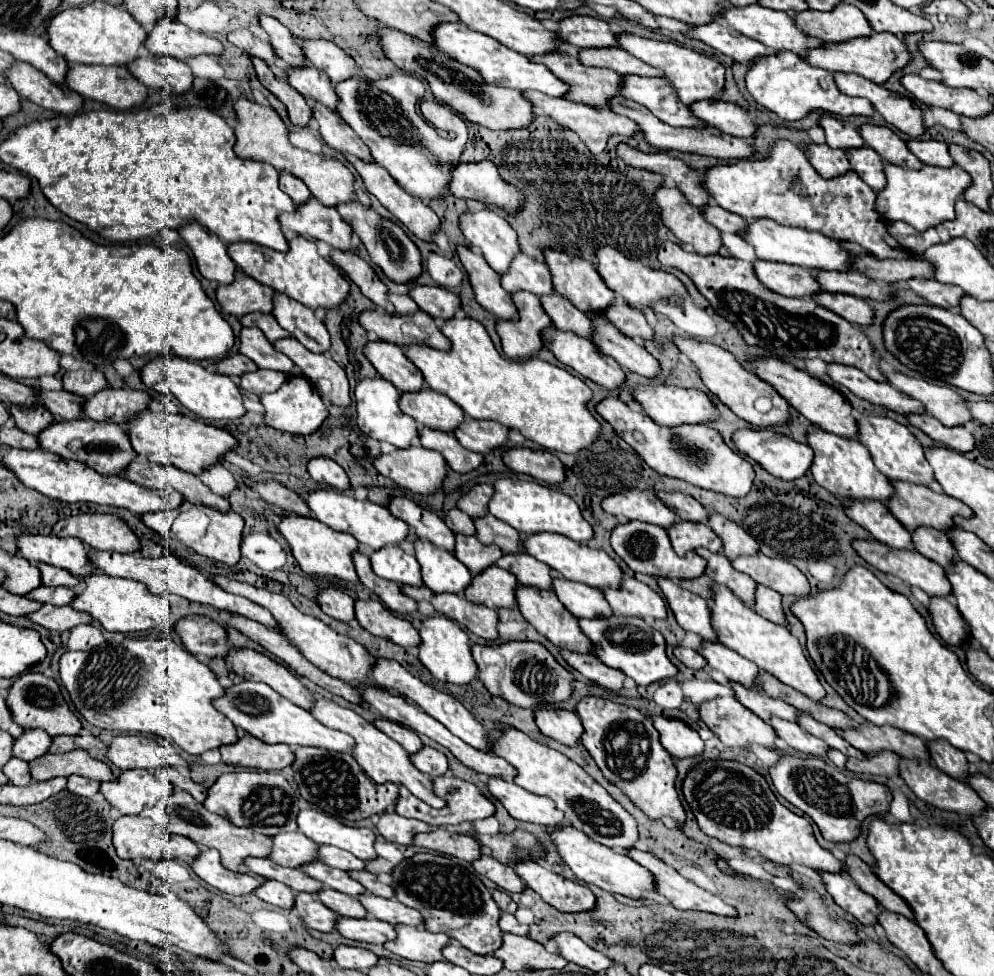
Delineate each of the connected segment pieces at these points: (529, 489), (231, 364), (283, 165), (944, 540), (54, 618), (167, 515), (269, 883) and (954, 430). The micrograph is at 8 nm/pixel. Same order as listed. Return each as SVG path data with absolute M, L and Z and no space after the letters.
M502 478L494 482L496 494L492 496L488 504L488 512L502 522L510 524L516 528L520 534L530 536L536 532L556 532L562 534L570 540L576 540L580 544L586 544L588 540L594 538L592 526L582 518L580 508L574 504L574 500L558 490L552 490L544 484L538 482L526 482L526 480L512 480L512 478Z
M236 354L236 356L228 356L228 358L220 360L220 362L216 364L216 370L218 370L220 374L224 374L224 376L240 378L240 376L246 374L246 372L256 370L256 364L254 364L252 360L248 360L246 356Z
M240 98L236 104L236 114L238 114L238 128L236 128L236 154L240 158L250 158L250 160L258 160L258 162L266 162L270 166L274 166L280 172L288 172L294 174L296 178L300 178L308 190L312 192L312 196L316 200L320 200L324 206L340 206L340 204L348 204L354 200L354 176L352 172L338 160L334 158L326 158L322 154L312 154L308 150L300 150L296 146L290 144L288 140L288 130L282 122L282 118L274 112L274 108L270 106L260 106L254 104L246 98Z
M918 528L912 532L912 540L914 540L916 550L922 556L934 560L942 568L948 568L950 564L954 564L958 560L958 554L956 554L956 548L952 546L950 536L940 530Z
M44 604L40 610L28 614L26 618L30 618L32 622L48 628L48 630L72 630L74 626L78 624L88 624L92 622L92 618L84 612L78 612L70 606L50 606L50 604Z
M184 502L184 504L182 504L180 508L176 508L176 510L164 510L164 512L156 512L156 514L144 514L144 516L142 516L142 522L144 522L148 528L160 532L160 534L166 536L166 538L176 538L172 526L174 526L178 514L186 510L184 506L192 506L192 504L190 504L190 502Z
M262 880L260 888L256 888L254 894L260 900L274 904L274 906L280 906L280 908L292 908L294 906L294 892L286 884L280 884L276 880Z
M912 414L912 416L906 416L906 420L912 426L920 428L924 434L928 434L934 442L940 442L940 444L944 444L956 452L968 452L974 448L974 438L964 426L946 428L936 418L932 418L930 414Z

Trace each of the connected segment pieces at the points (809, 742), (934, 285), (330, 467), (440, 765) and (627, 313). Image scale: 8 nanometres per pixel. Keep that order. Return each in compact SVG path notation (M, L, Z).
M772 718L770 726L776 730L776 734L794 750L806 754L806 756L816 756L816 758L826 758L828 756L828 746L824 740L818 740L816 736L804 732L796 722L786 722L780 718Z
M910 278L908 286L926 302L942 308L956 308L958 300L964 296L964 290L960 290L958 286L942 284L934 278Z
M314 458L308 462L308 472L314 482L324 482L330 488L336 488L340 492L350 488L350 478L344 472L340 464L336 464L330 458Z
M424 746L420 752L414 752L414 754L410 754L410 760L412 760L412 764L420 770L420 772L424 772L424 774L428 774L428 776L442 776L446 770L448 770L448 762L446 762L446 756L442 754L442 752L438 752L438 750L434 750L434 748L430 748L430 746Z
M616 300L612 306L606 308L604 314L624 336L628 336L628 338L632 338L636 342L654 340L654 330L646 322L644 314L640 310L636 310L636 308L630 308L626 302Z

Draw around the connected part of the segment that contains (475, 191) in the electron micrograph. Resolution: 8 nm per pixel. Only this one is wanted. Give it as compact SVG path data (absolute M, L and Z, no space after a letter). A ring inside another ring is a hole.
M490 160L460 164L454 168L450 178L450 194L458 198L472 198L488 206L498 206L510 216L522 212L526 202L526 194L518 186L506 182L498 174L498 166Z

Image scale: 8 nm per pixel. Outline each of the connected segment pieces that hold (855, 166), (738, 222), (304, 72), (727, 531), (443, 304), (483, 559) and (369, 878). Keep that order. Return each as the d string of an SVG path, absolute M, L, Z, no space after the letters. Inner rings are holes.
M868 146L858 148L856 152L848 152L852 170L872 188L872 190L882 190L886 184L884 172L882 172L882 158Z
M706 204L702 208L702 216L704 220L708 220L712 226L716 226L718 230L724 230L724 232L732 232L732 234L738 234L740 230L744 230L746 226L746 220L732 214L732 212L726 212L724 208L720 208L718 204Z
M314 66L292 68L288 74L288 84L292 84L292 88L304 94L306 100L320 102L326 108L332 108L332 112L336 112L336 92L332 92L334 84L324 72L316 70Z
M710 514L708 524L720 536L720 540L724 542L722 554L730 562L736 560L736 558L740 558L740 556L754 556L756 552L760 552L760 546L756 544L756 540L752 540L752 536L748 536L732 520L728 520L728 518L720 516L720 514Z
M416 286L414 290L410 290L412 300L432 318L436 320L452 320L456 316L456 312L462 310L460 298L456 294L452 294L446 288L438 288L438 286Z
M456 536L456 550L454 556L470 570L472 576L478 576L484 572L488 566L496 564L496 560L502 556L498 546L484 546L478 542L476 536Z
M368 870L348 872L348 874L350 874L352 878L356 878L368 892L372 892L372 894L376 894L376 896L384 896L384 898L392 898L392 896L394 896L394 890L392 890L388 884L380 882L378 876L372 874L372 872L368 872Z

